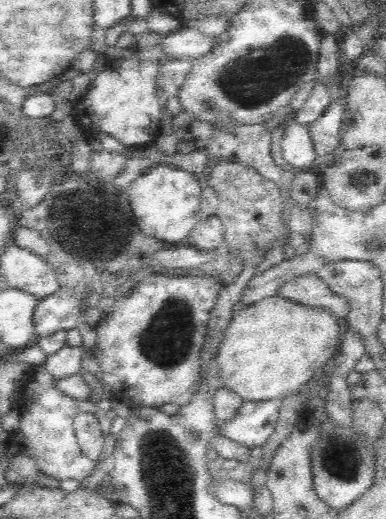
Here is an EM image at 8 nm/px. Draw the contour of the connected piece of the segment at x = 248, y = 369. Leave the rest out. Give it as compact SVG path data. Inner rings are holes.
M279 295L262 298L257 303L251 303L247 307L237 309L229 323L228 328L225 330L223 339L218 345L218 351L216 358L219 360L219 366L221 366L221 380L223 380L223 386L229 388L232 392L237 393L243 401L282 401L285 397L291 397L295 399L298 394L299 387L307 383L311 377L320 375L321 372L327 372L331 359L336 353L336 349L339 346L339 325L333 312L327 308L321 308L313 305L303 305L301 302L285 299Z

